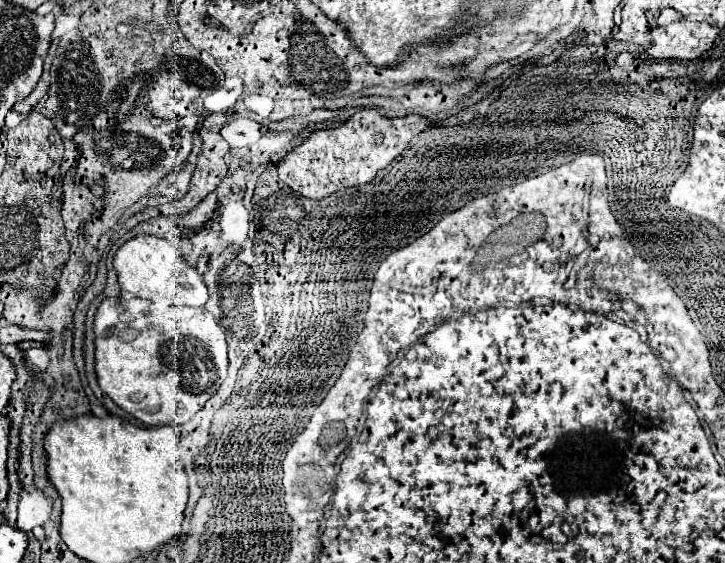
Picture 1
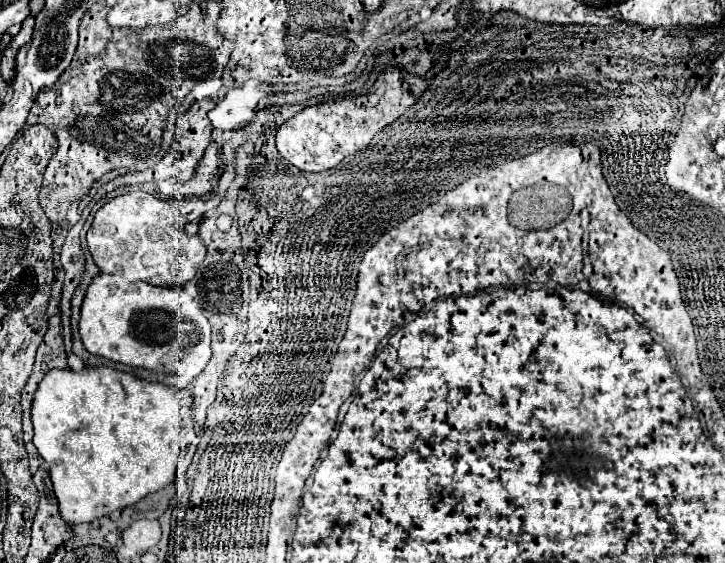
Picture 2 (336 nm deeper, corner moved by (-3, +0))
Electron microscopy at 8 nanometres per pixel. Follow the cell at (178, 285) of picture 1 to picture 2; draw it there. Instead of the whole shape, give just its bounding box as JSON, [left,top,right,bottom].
[87,191,207,285]

